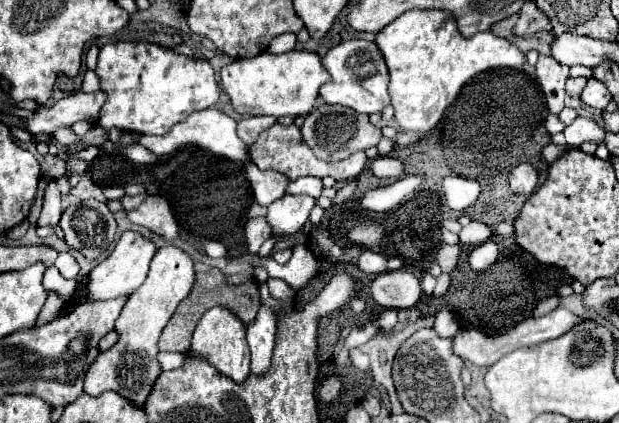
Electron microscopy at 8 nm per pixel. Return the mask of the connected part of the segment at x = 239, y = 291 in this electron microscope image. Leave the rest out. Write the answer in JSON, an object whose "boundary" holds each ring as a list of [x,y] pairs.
{"boundary":[[[195,262],[195,284],[193,284],[193,290],[189,292],[189,298],[185,298],[177,306],[177,312],[173,314],[173,318],[165,326],[165,330],[161,334],[161,340],[159,340],[161,352],[187,352],[197,322],[201,320],[205,310],[209,310],[213,306],[223,306],[223,308],[231,310],[245,326],[249,326],[249,322],[253,322],[253,318],[255,318],[255,314],[257,314],[257,310],[261,306],[259,304],[257,282],[247,282],[247,284],[241,284],[241,286],[229,286],[225,282],[225,274],[223,272],[219,272],[217,268],[211,268],[211,266],[203,264],[203,262]]]}

